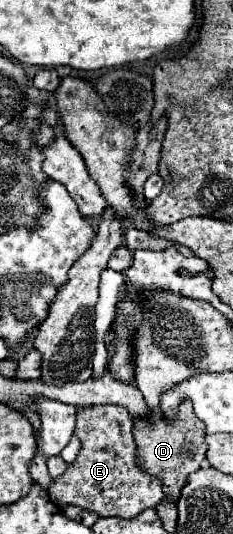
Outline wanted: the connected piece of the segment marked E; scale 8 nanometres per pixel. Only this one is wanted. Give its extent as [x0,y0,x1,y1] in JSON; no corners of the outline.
[49,405,165,517]

